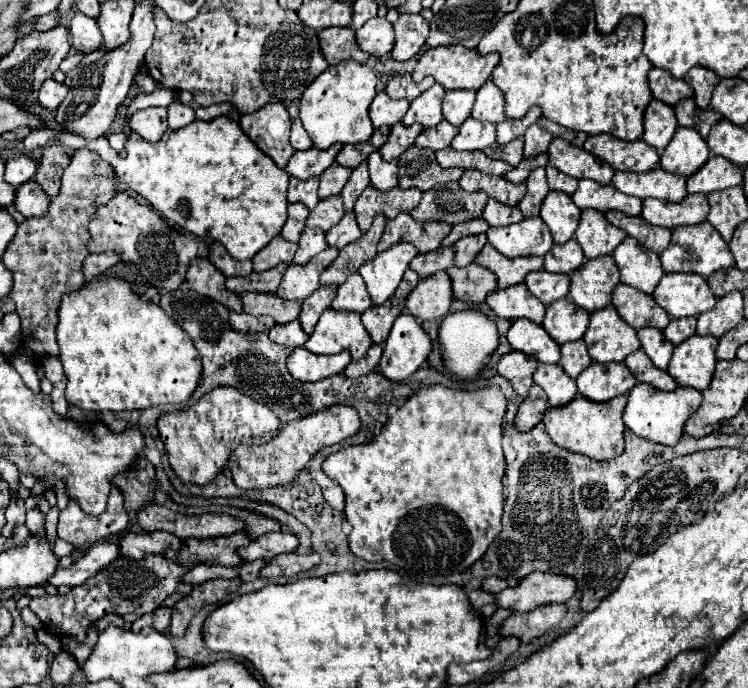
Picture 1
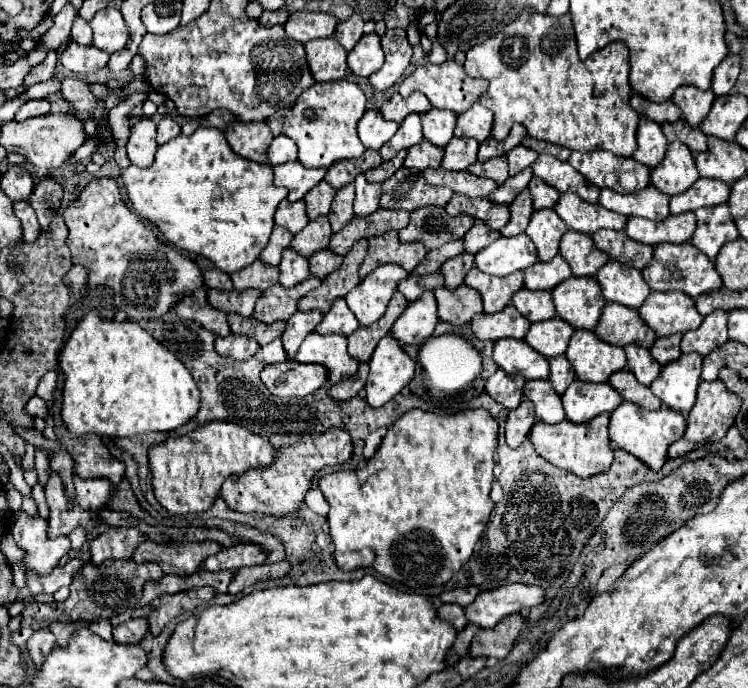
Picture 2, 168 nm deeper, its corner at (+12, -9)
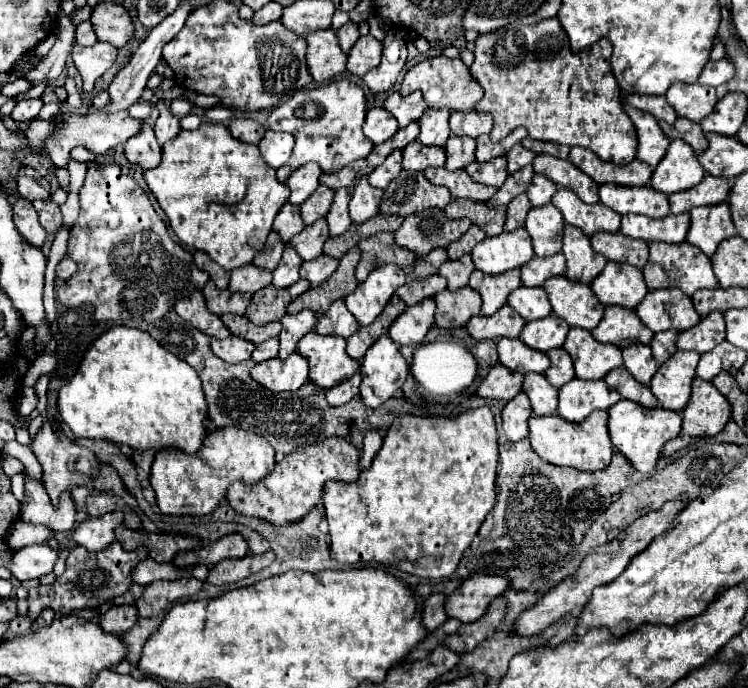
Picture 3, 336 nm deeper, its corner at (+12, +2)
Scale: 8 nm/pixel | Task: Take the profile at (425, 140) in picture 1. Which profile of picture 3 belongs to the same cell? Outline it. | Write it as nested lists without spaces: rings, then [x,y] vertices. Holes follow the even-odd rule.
[[[418,141],[410,143],[404,151],[404,169],[408,171],[426,171],[428,167],[444,167],[446,163],[446,153],[442,147],[428,147],[428,145],[420,145]]]

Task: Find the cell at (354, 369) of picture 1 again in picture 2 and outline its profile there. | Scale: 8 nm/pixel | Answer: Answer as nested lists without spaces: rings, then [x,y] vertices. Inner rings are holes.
[[[360,362],[358,366],[358,372],[346,380],[340,380],[338,384],[332,384],[328,394],[334,398],[334,400],[350,400],[352,396],[356,396],[364,384],[366,384],[366,378],[368,378],[368,364],[366,362]]]

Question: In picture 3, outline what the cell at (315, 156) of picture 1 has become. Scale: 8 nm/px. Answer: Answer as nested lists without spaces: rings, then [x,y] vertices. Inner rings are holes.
[[[304,165],[300,169],[296,169],[296,173],[292,173],[292,177],[288,177],[286,185],[290,189],[290,205],[302,205],[318,187],[318,177],[320,177],[320,169],[316,169],[316,165]]]

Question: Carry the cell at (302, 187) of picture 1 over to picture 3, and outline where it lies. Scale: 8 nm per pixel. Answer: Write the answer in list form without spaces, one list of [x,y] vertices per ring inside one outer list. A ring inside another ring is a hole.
[[[286,203],[286,205],[280,209],[280,213],[276,215],[274,229],[276,229],[276,233],[280,235],[282,243],[288,243],[294,235],[298,235],[298,233],[304,229],[304,223],[300,221],[300,209]]]

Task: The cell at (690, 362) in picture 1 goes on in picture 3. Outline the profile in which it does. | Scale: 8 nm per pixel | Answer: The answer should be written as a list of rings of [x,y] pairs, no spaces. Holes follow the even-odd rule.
[[[676,351],[664,365],[660,365],[650,383],[650,389],[664,409],[680,413],[686,407],[692,381],[696,377],[698,359],[698,353]]]

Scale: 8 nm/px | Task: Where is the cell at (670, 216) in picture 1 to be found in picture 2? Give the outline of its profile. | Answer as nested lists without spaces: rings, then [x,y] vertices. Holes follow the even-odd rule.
[[[694,212],[670,214],[664,220],[644,220],[644,218],[630,218],[626,224],[626,234],[632,240],[656,246],[660,242],[688,242],[696,230],[696,216]]]

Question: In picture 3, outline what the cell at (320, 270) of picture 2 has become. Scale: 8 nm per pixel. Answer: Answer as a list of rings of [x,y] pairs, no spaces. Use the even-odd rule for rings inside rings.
[[[320,255],[316,261],[304,261],[300,267],[300,277],[310,281],[310,287],[318,287],[320,283],[324,283],[338,267],[338,261],[328,257],[328,255]]]

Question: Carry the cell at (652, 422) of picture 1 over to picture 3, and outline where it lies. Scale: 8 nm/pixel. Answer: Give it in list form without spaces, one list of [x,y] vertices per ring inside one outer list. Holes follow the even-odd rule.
[[[620,399],[616,405],[612,405],[612,409],[608,409],[608,417],[610,417],[608,419],[610,437],[612,437],[614,447],[630,461],[630,465],[636,471],[640,471],[644,475],[654,471],[664,443],[674,439],[680,433],[680,425],[682,425],[680,413],[672,413],[662,407],[644,409],[628,399]]]

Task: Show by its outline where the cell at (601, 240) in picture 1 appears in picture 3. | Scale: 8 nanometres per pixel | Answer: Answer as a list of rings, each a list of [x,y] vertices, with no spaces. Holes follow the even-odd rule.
[[[570,225],[564,227],[564,247],[562,253],[566,257],[566,279],[592,283],[592,279],[604,269],[604,257],[592,253],[590,239],[580,233],[580,229],[572,229]]]

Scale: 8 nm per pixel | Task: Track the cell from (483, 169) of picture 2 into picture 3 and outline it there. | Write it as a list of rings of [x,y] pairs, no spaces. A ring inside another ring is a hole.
[[[496,157],[492,161],[488,161],[486,165],[480,165],[478,161],[474,161],[474,163],[470,163],[466,167],[466,173],[478,183],[498,189],[508,177],[508,173],[506,173],[506,157]]]

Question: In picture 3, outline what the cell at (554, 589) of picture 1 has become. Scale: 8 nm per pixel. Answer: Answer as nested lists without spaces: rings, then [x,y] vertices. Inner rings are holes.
[[[474,573],[466,577],[452,595],[446,595],[444,611],[448,617],[462,623],[478,621],[484,615],[484,609],[488,609],[490,601],[502,595],[506,589],[508,581],[504,577]]]

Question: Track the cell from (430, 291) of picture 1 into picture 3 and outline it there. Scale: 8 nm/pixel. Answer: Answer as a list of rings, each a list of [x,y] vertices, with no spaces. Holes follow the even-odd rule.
[[[432,299],[408,307],[390,327],[388,335],[396,345],[420,345],[428,333],[428,329],[434,325],[434,311],[436,303]]]

